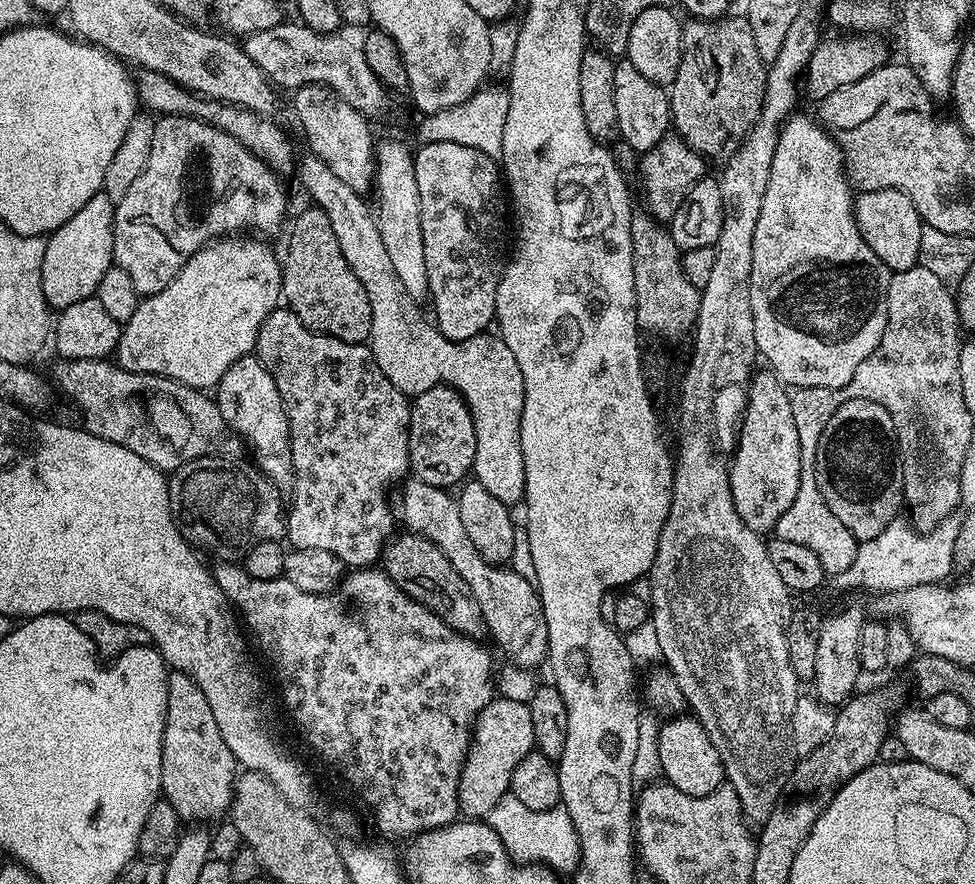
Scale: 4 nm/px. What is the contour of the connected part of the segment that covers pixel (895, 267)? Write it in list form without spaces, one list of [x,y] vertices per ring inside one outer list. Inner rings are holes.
[[[891,188],[890,190],[870,190],[860,192],[854,200],[856,225],[860,227],[862,238],[866,238],[866,246],[882,258],[882,262],[892,272],[901,272],[919,265],[919,247],[922,230],[925,226],[918,210],[906,194]]]

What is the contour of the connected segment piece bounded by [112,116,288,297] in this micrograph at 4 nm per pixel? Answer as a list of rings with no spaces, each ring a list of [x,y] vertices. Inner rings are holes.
[[[160,116],[154,126],[154,142],[150,142],[150,158],[142,174],[138,174],[123,198],[115,201],[112,247],[115,267],[130,274],[130,282],[134,282],[134,290],[141,297],[153,296],[205,244],[248,230],[244,228],[253,228],[256,234],[278,231],[288,208],[288,196],[280,180],[272,167],[246,150],[238,138],[230,138],[230,134],[189,116]]]

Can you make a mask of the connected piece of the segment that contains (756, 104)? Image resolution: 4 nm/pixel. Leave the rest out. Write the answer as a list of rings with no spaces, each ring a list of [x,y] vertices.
[[[725,15],[719,20],[689,19],[683,25],[682,58],[678,62],[678,74],[670,86],[671,127],[675,135],[685,140],[699,156],[723,161],[735,154],[747,132],[754,126],[763,108],[763,95],[766,94],[768,68],[758,54],[754,42],[754,30],[750,30],[743,15]]]

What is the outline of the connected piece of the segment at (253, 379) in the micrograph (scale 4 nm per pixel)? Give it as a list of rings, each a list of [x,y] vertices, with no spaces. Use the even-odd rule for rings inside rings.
[[[255,355],[244,356],[216,385],[214,399],[222,418],[226,418],[228,427],[240,437],[241,441],[252,451],[251,459],[255,467],[267,480],[271,480],[277,488],[288,490],[292,487],[292,439],[288,429],[288,415],[282,402],[282,394],[278,394],[278,386],[274,378],[262,366]]]

